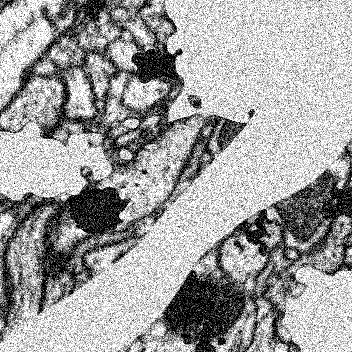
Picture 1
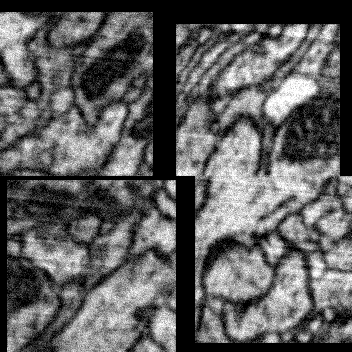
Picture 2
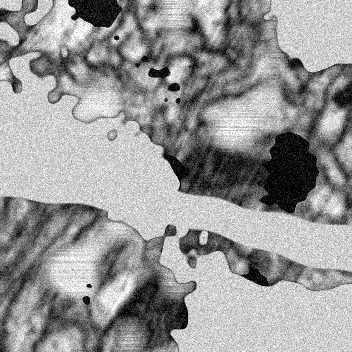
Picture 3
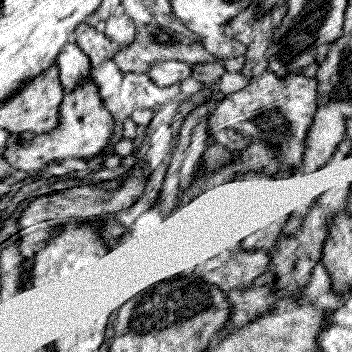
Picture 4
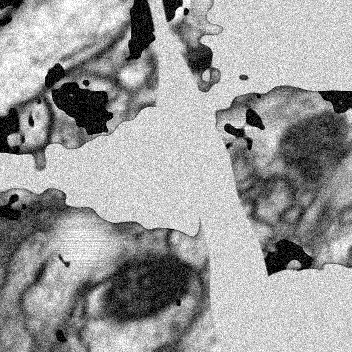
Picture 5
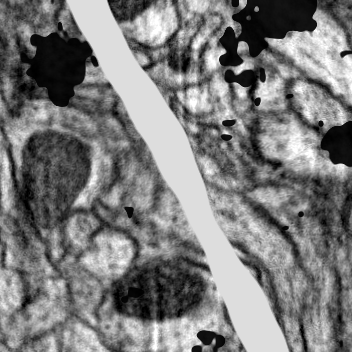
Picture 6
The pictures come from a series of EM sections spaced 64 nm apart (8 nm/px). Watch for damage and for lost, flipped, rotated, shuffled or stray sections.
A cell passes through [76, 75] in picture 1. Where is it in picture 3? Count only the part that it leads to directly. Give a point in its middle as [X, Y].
[76, 66]

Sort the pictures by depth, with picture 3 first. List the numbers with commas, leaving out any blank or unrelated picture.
3, 2, 4, 5, 6, 1

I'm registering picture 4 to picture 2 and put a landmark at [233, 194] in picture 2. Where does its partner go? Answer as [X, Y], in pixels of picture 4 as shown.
[32, 4]

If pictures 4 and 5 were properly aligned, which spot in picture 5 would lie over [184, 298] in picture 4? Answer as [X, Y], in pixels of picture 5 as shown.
[156, 285]

